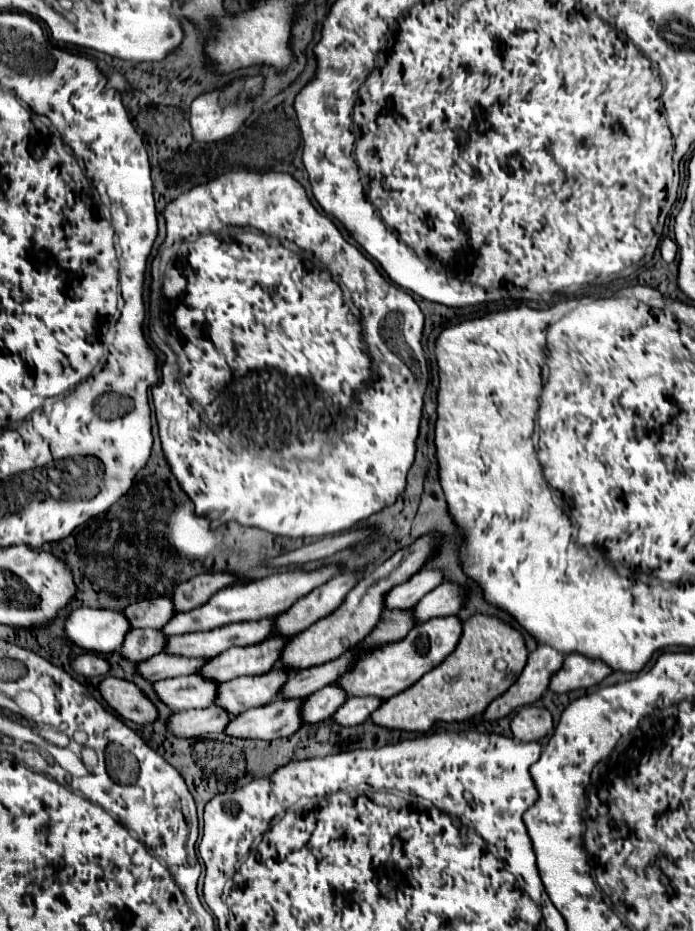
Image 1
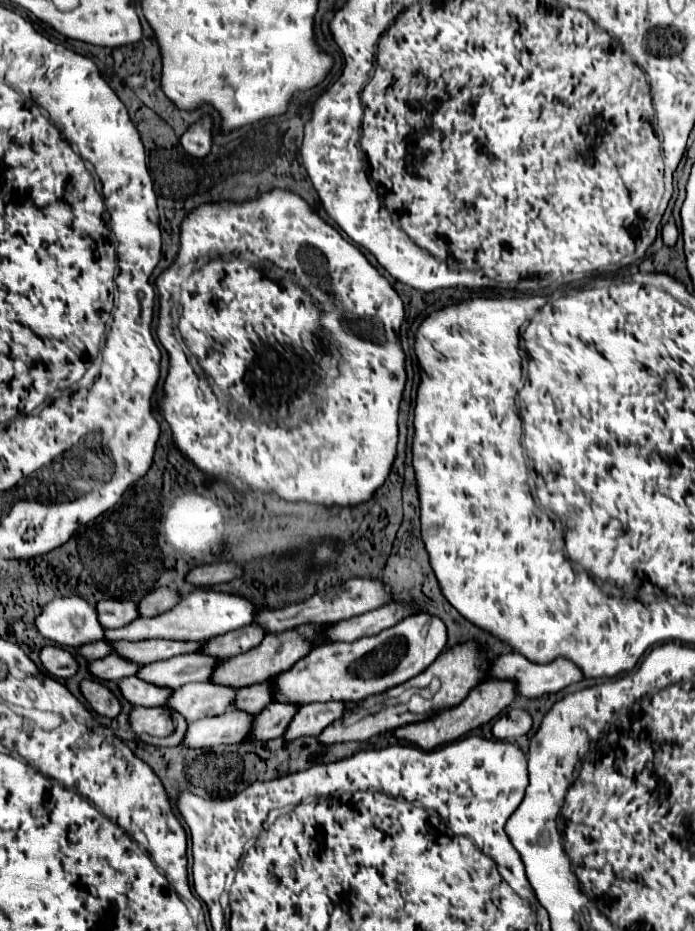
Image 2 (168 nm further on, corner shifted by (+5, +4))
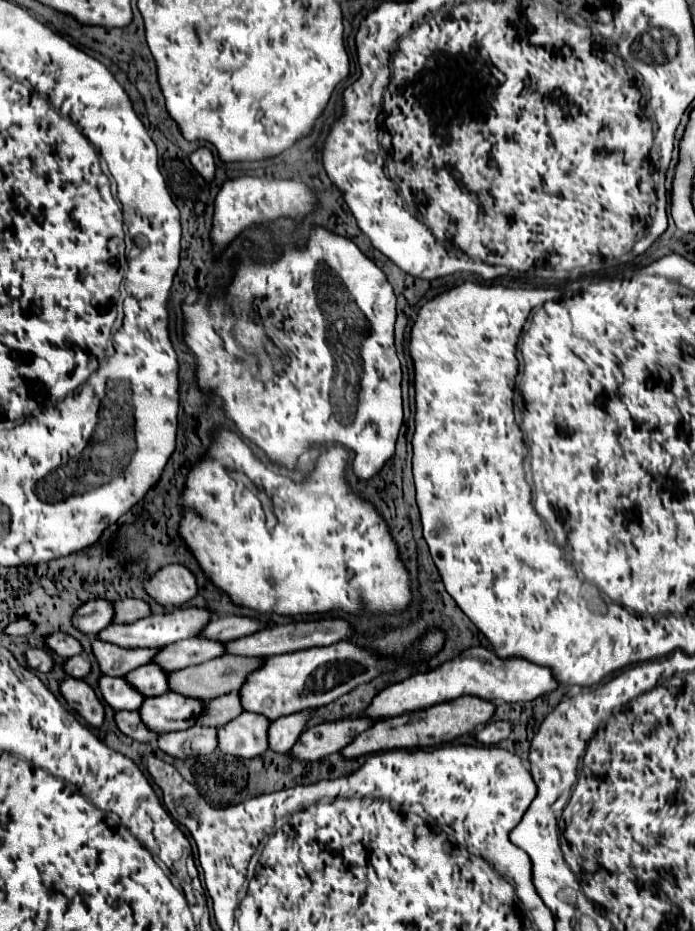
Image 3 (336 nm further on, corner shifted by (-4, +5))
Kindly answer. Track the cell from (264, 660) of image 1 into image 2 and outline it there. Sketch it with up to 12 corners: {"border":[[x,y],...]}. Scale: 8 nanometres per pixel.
{"border":[[210,654],[174,656],[142,666],[138,678],[180,688],[208,682],[224,660]]}

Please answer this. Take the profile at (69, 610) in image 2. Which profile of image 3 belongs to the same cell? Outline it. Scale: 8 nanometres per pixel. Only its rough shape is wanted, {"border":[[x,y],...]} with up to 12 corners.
{"border":[[27,619],[9,623],[5,635],[29,635],[33,623]]}

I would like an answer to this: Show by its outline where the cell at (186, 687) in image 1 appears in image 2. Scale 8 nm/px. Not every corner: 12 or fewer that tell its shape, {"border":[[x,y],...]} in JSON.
{"border":[[140,678],[118,682],[134,706],[166,706],[174,690]]}

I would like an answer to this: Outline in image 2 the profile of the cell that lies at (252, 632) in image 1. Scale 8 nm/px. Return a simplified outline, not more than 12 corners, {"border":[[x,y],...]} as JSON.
{"border":[[116,642],[118,656],[140,666],[192,654],[202,642]]}

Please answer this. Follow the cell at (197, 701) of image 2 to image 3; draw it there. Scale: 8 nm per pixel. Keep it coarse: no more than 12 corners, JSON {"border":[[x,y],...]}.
{"border":[[147,697],[137,713],[163,735],[193,727],[201,701]]}

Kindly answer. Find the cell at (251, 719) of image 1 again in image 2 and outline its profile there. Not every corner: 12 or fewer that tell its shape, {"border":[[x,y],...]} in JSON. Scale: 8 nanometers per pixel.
{"border":[[240,708],[192,722],[184,744],[250,740],[254,714]]}

